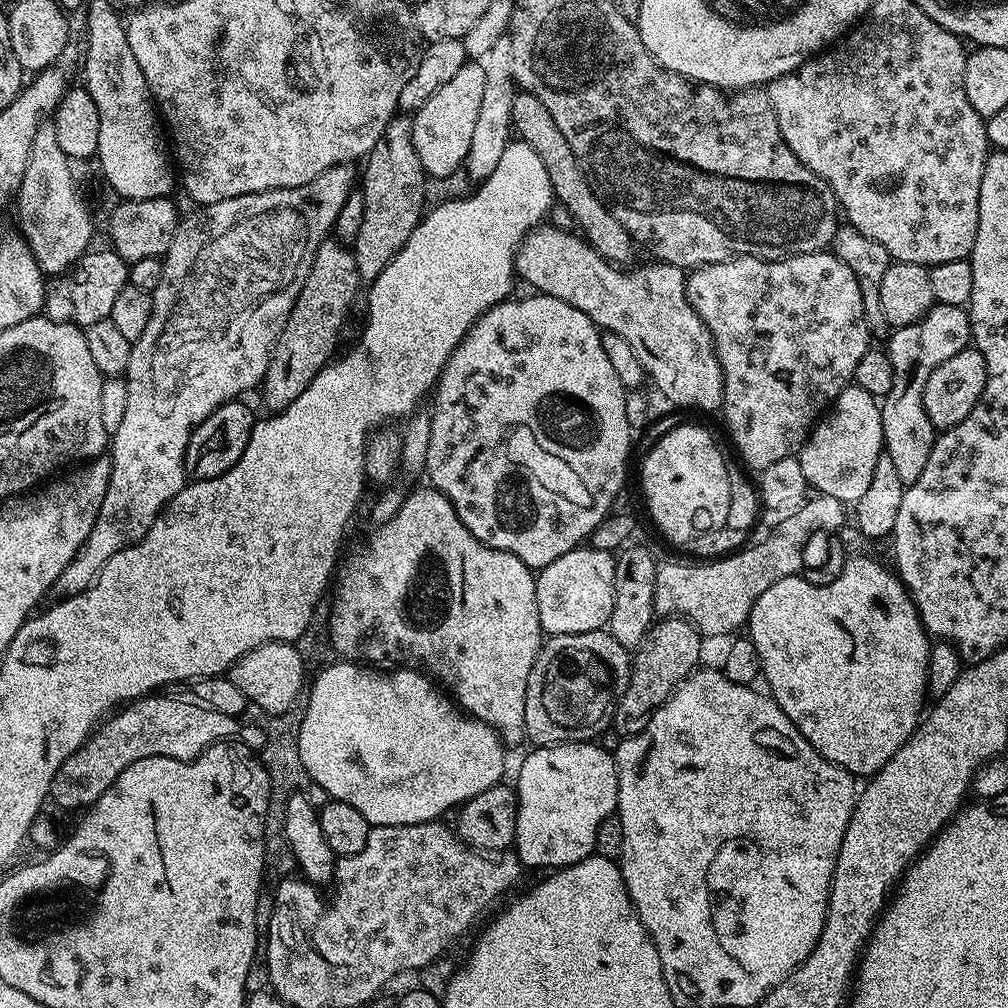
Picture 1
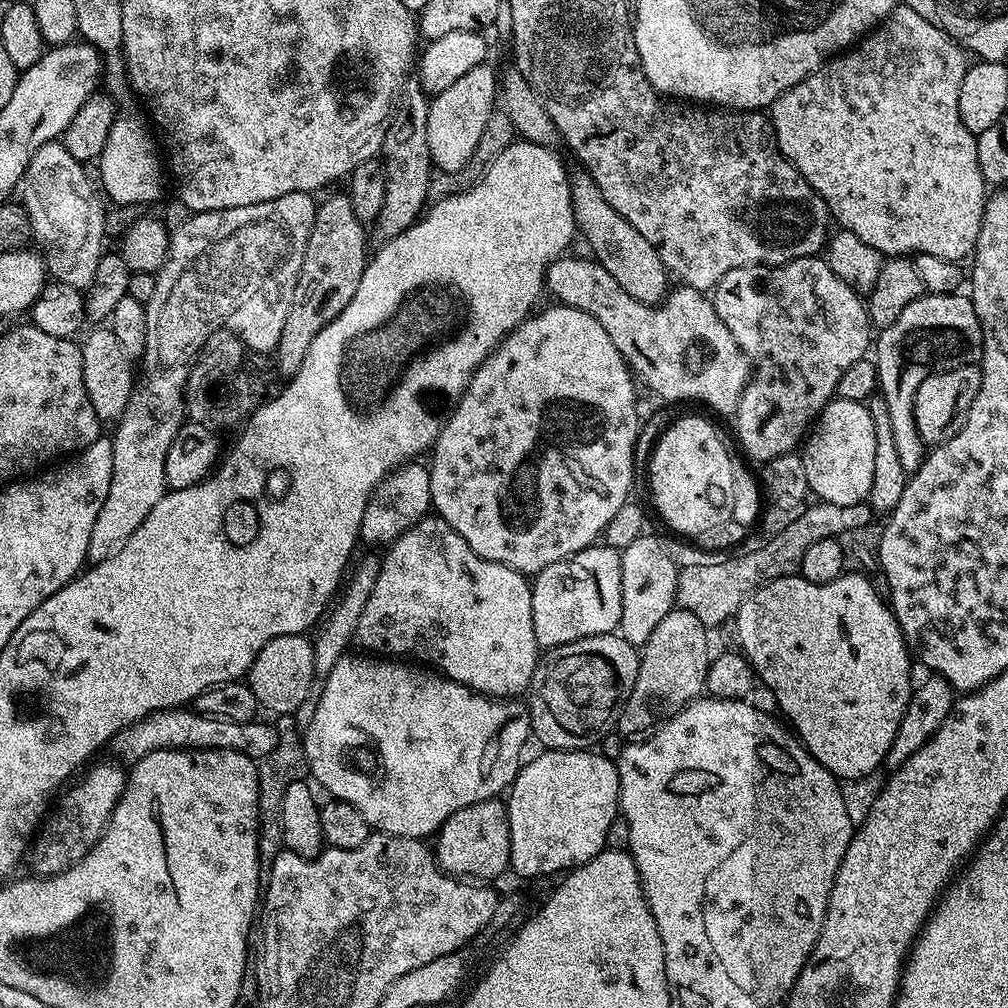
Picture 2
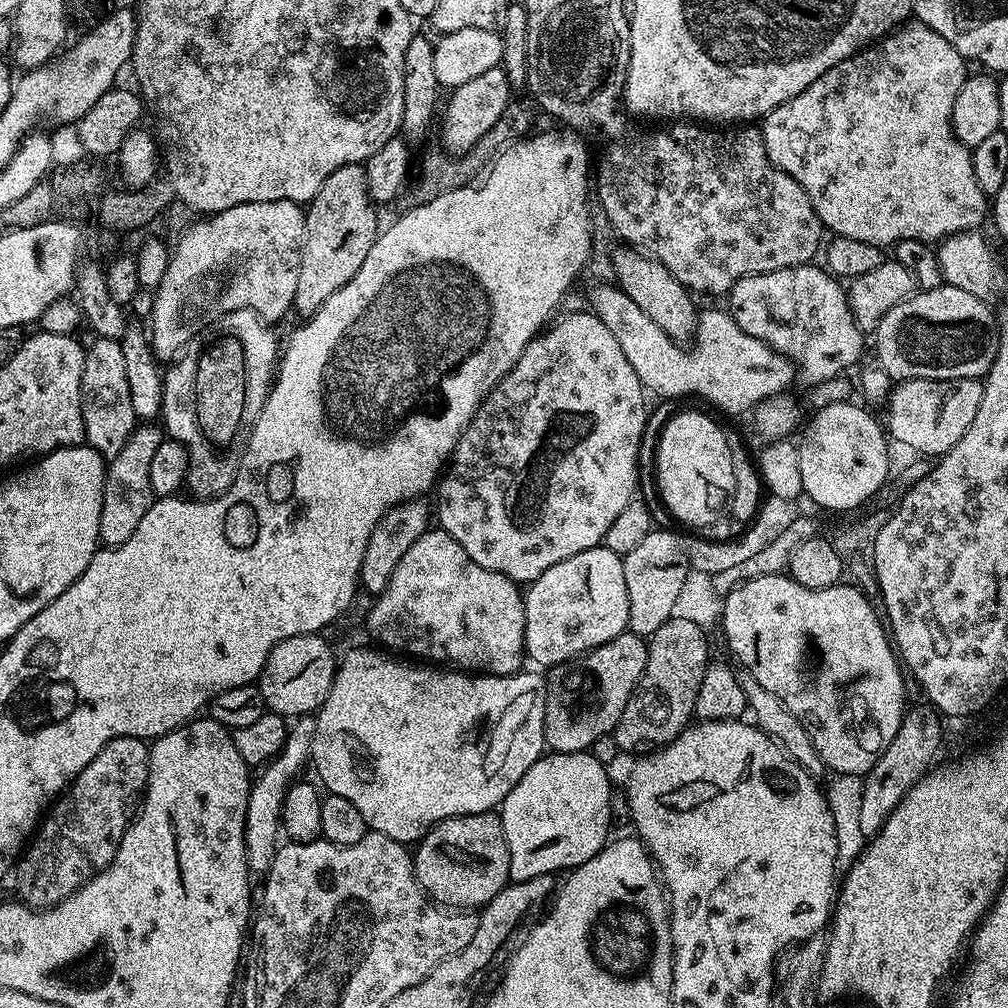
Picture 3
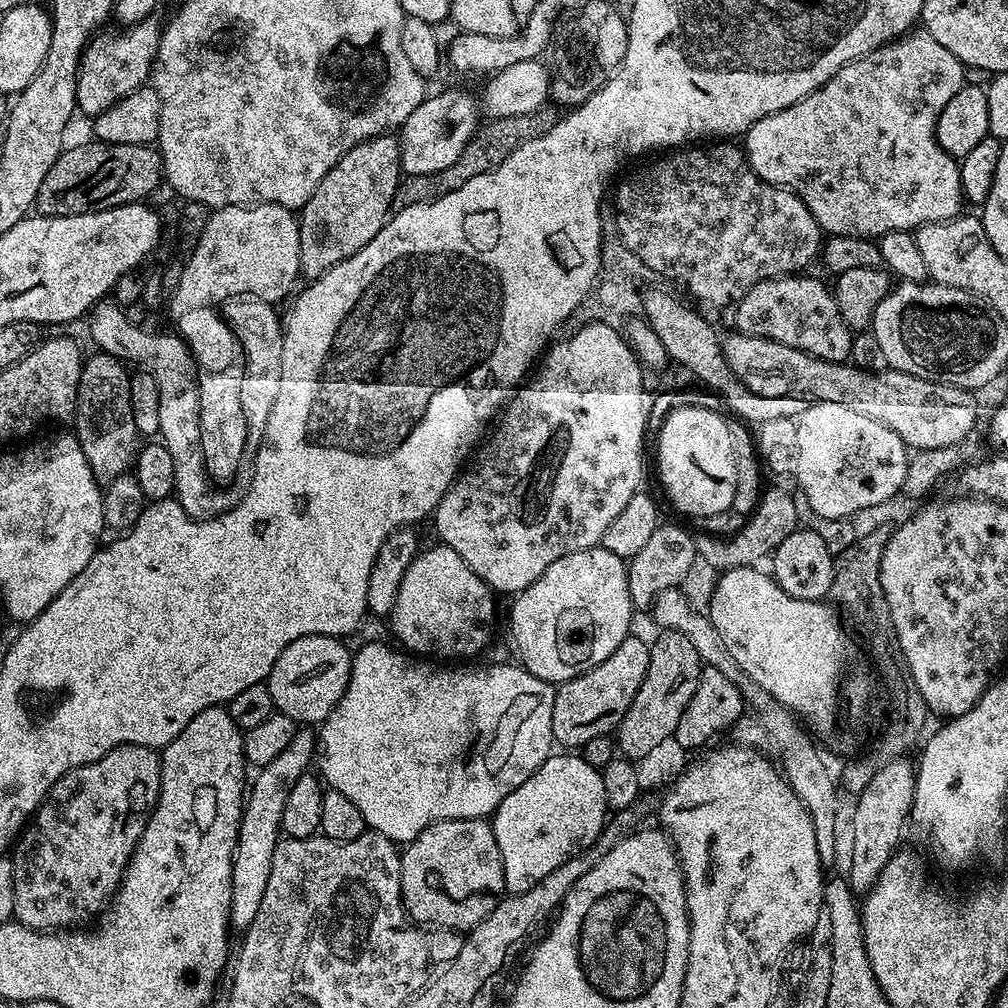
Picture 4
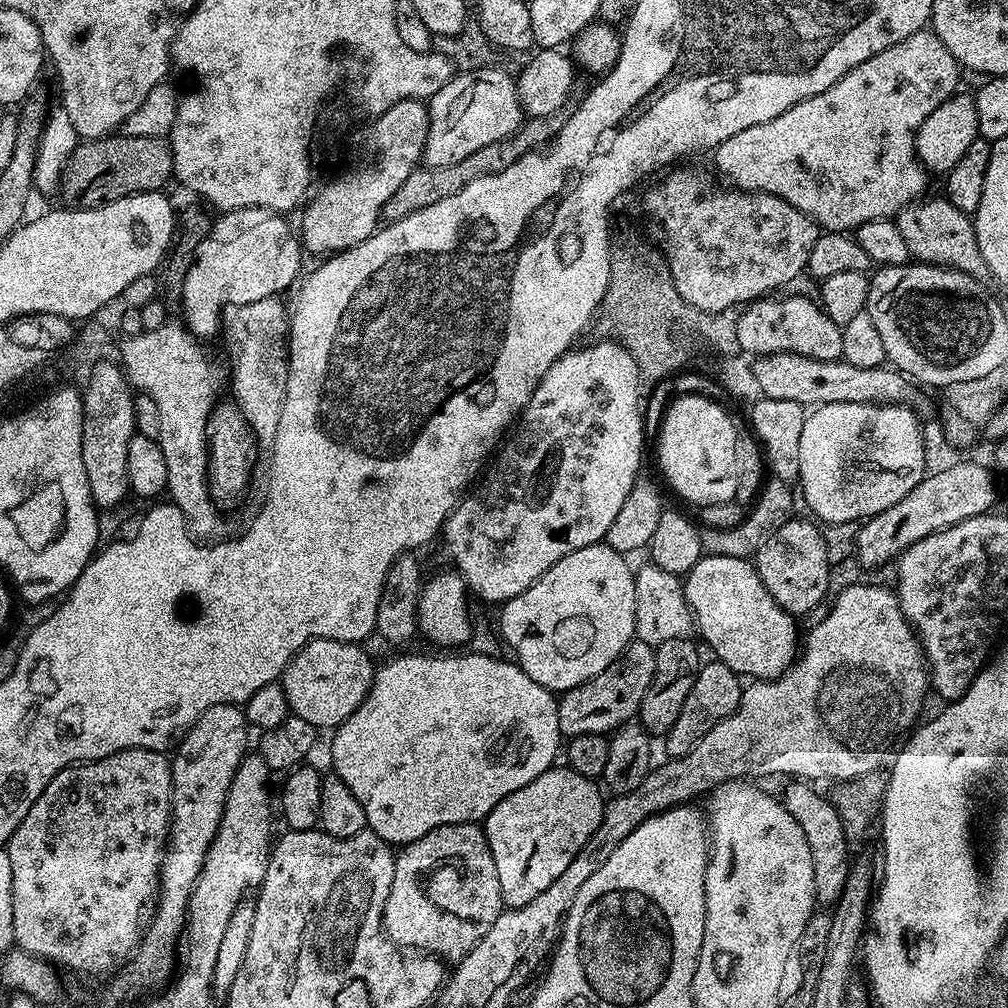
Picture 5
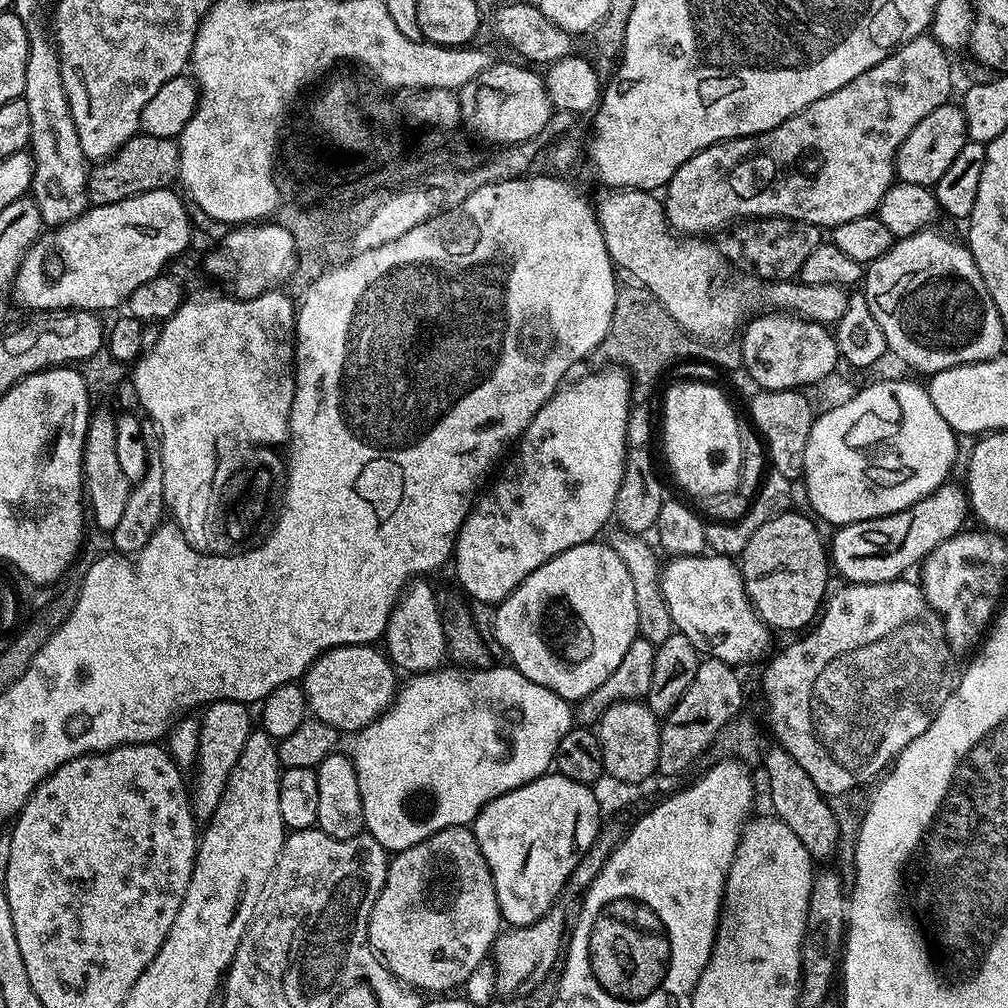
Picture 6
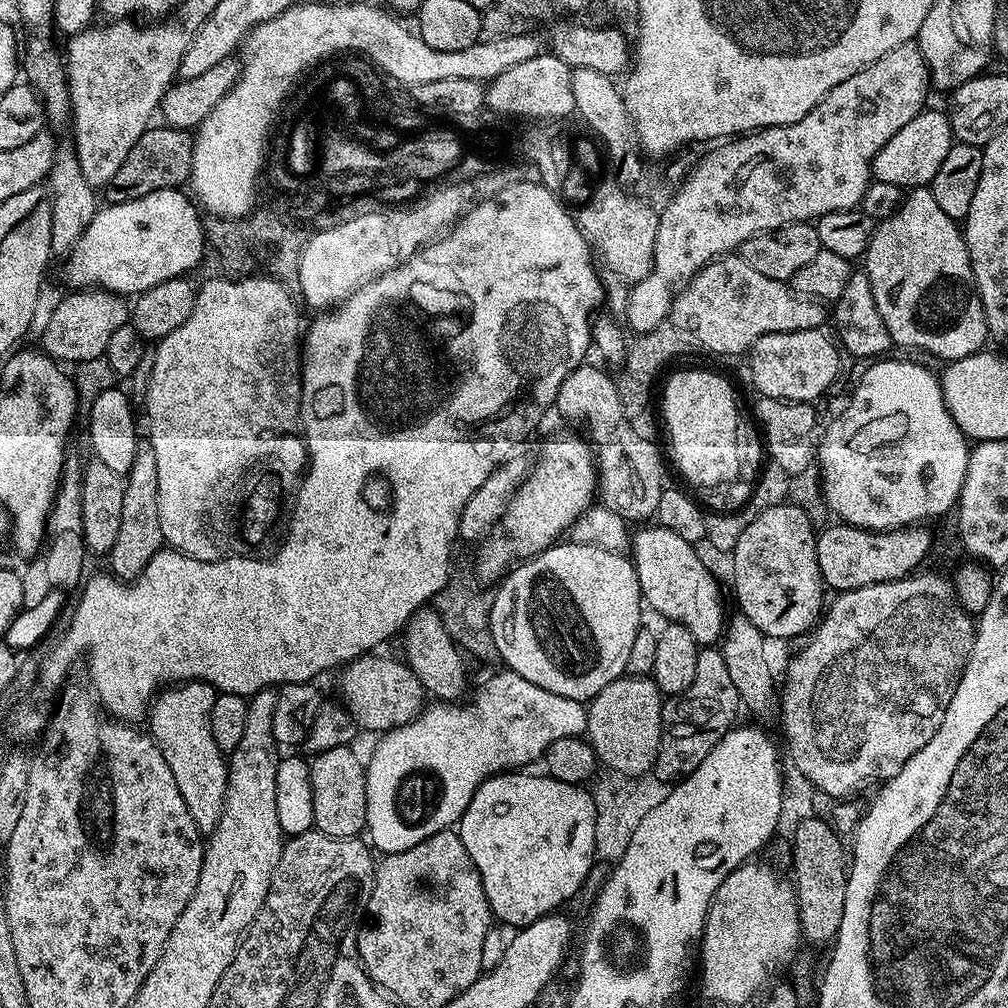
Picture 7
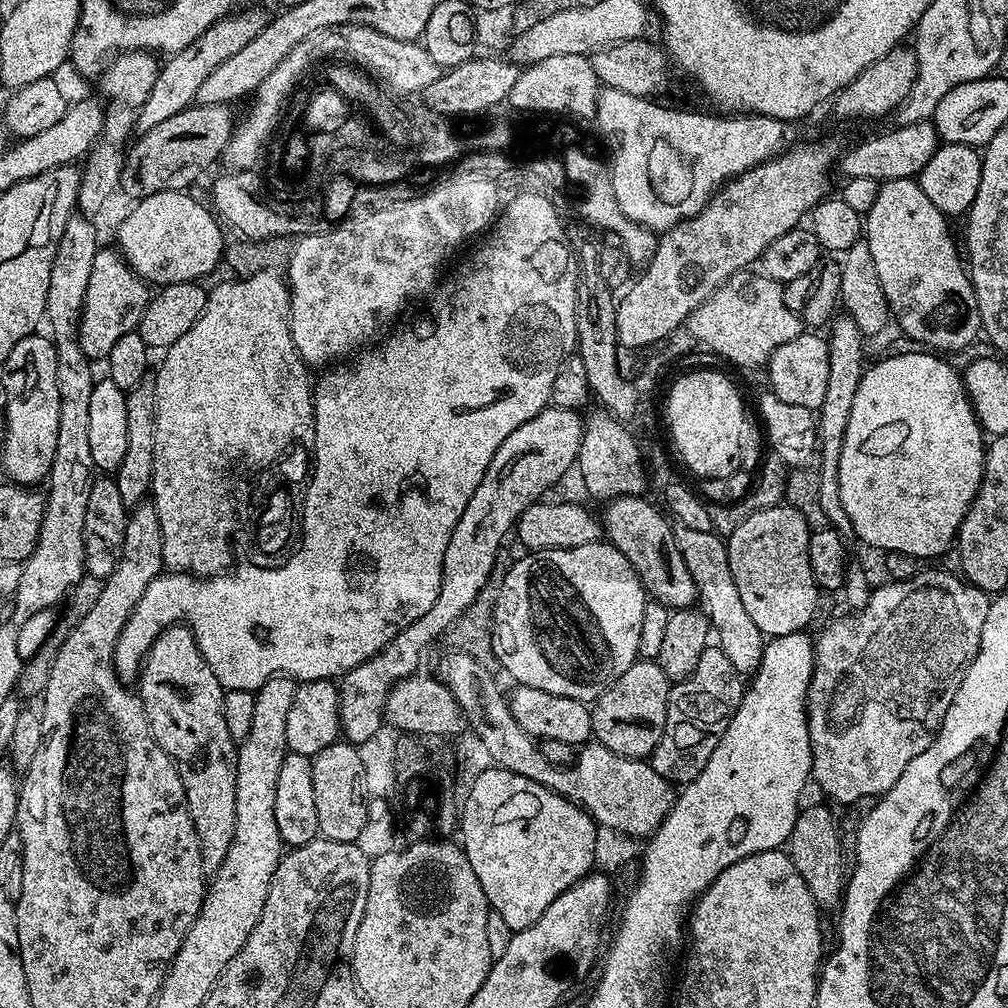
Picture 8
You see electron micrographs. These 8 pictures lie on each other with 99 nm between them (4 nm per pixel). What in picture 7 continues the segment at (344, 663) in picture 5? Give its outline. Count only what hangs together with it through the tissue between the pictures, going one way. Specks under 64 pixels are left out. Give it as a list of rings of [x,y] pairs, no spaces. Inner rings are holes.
[[[381,654],[360,656],[343,665],[340,676],[340,696],[345,708],[354,718],[357,729],[383,734],[398,726],[406,726],[426,707],[422,682],[412,673],[403,659],[391,660]]]

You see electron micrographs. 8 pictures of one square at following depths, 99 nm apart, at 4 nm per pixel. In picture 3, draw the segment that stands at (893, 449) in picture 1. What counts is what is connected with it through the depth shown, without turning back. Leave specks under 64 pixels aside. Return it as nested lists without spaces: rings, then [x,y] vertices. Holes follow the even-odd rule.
[[[941,284],[934,290],[915,291],[906,297],[876,327],[874,354],[886,366],[886,374],[890,374],[893,382],[901,380],[951,380],[958,376],[983,378],[988,375],[990,366],[998,354],[1000,333],[998,316],[988,309],[985,301],[974,294],[966,294],[966,290],[958,290],[949,284]]]

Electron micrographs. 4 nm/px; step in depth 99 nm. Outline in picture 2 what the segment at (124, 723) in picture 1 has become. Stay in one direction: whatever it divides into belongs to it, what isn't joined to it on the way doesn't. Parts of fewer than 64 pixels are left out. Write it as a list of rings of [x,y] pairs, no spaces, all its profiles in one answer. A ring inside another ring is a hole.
[[[187,707],[167,708],[123,728],[110,741],[110,749],[117,756],[113,757],[124,766],[136,764],[146,758],[146,754],[154,754],[154,750],[167,748],[221,748],[241,752],[259,762],[272,753],[278,735],[271,723],[263,724],[262,721],[263,719],[257,718],[250,722],[226,722],[222,718],[203,716],[201,712],[189,710]]]

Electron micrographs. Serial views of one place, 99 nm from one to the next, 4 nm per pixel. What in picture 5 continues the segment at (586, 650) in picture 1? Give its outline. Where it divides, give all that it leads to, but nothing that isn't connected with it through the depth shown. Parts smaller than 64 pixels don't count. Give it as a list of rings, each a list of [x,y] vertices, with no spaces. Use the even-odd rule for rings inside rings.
[[[638,639],[625,646],[623,654],[610,662],[602,674],[574,686],[558,700],[558,726],[565,737],[584,734],[612,734],[621,725],[626,725],[639,713],[642,698],[650,690],[656,665],[655,647]]]

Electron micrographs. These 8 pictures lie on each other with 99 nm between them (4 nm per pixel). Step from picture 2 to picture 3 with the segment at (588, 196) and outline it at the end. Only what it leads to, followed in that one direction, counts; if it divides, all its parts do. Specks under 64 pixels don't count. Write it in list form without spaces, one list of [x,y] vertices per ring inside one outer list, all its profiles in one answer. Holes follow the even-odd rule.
[[[616,246],[612,251],[614,284],[622,289],[626,298],[654,322],[671,340],[688,342],[693,339],[698,307],[692,299],[693,293],[685,288],[662,262],[658,262],[652,255],[645,254],[639,248],[631,246]]]

